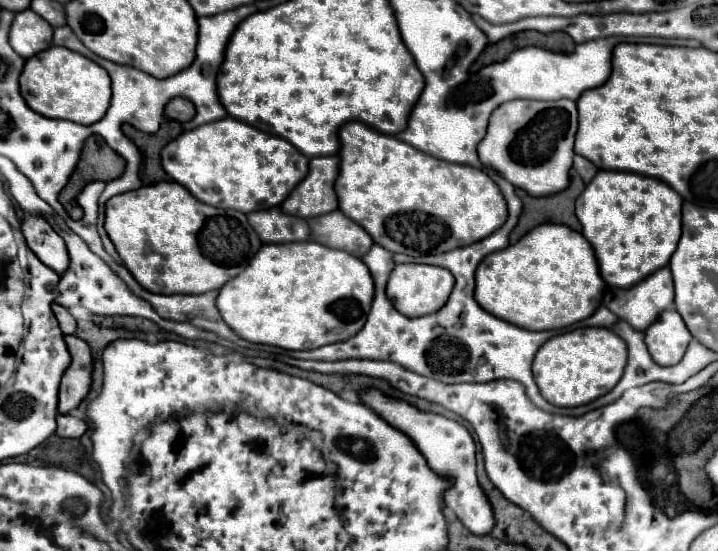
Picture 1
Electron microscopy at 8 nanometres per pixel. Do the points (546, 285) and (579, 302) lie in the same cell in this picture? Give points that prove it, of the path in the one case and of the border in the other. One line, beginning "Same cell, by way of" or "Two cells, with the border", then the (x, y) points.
Same cell, by way of (562, 293)

